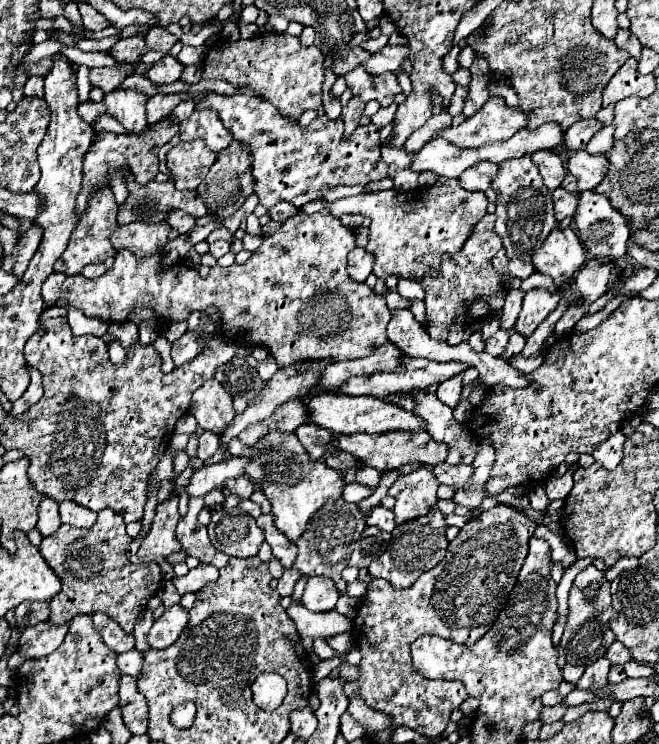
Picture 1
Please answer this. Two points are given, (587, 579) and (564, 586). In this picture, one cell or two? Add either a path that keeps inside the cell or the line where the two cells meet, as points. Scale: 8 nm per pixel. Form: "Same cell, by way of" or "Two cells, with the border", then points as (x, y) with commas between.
Two cells, with the border (560, 646), (561, 637), (563, 637), (569, 616), (569, 591), (571, 591), (573, 581), (575, 581), (575, 577), (585, 567), (593, 564)

